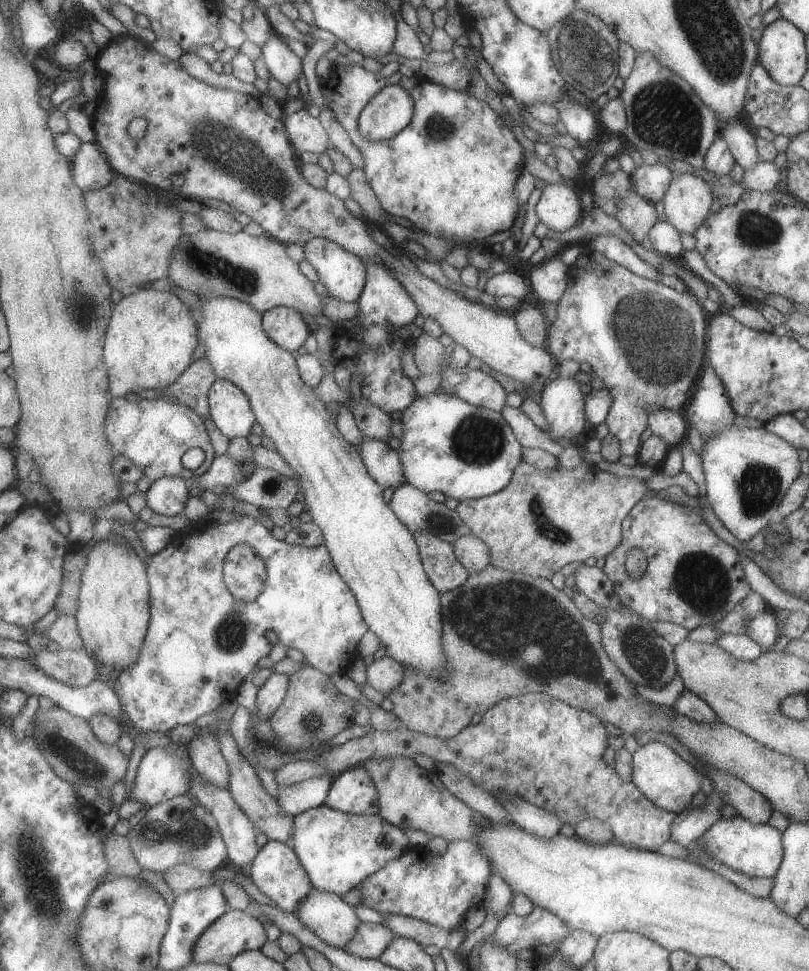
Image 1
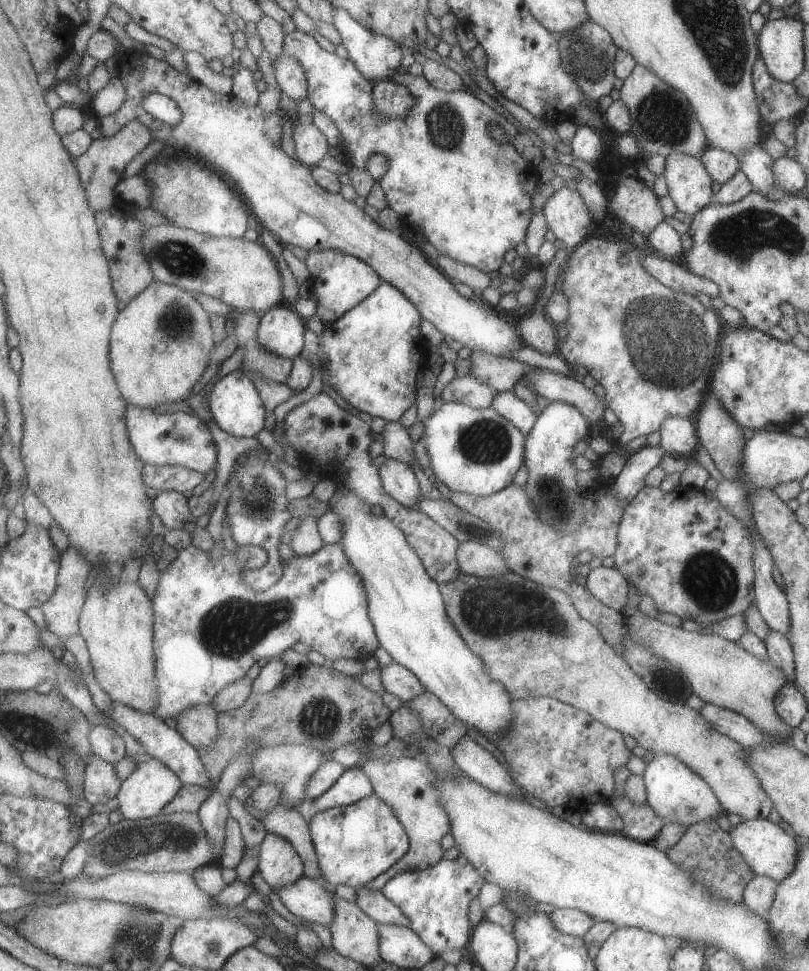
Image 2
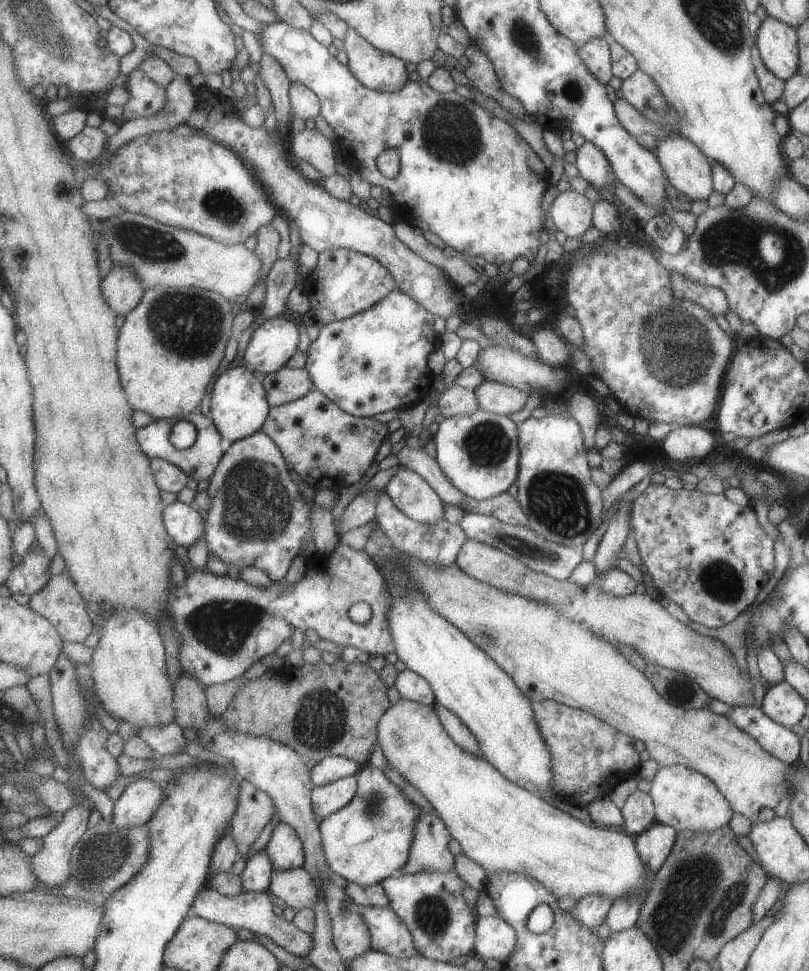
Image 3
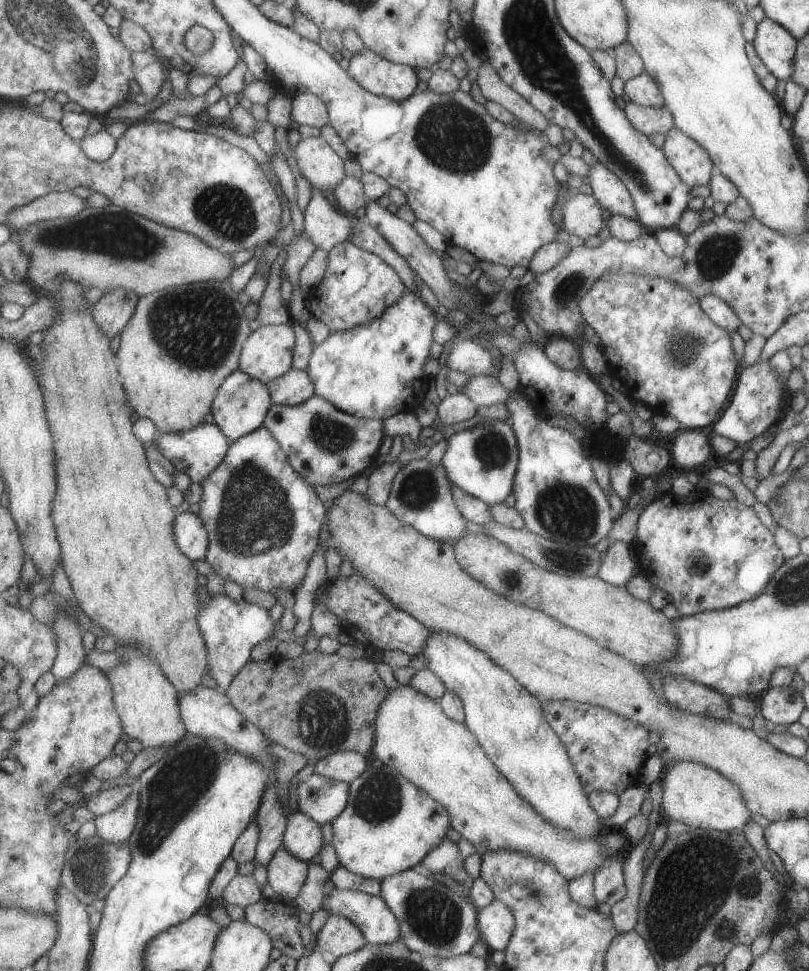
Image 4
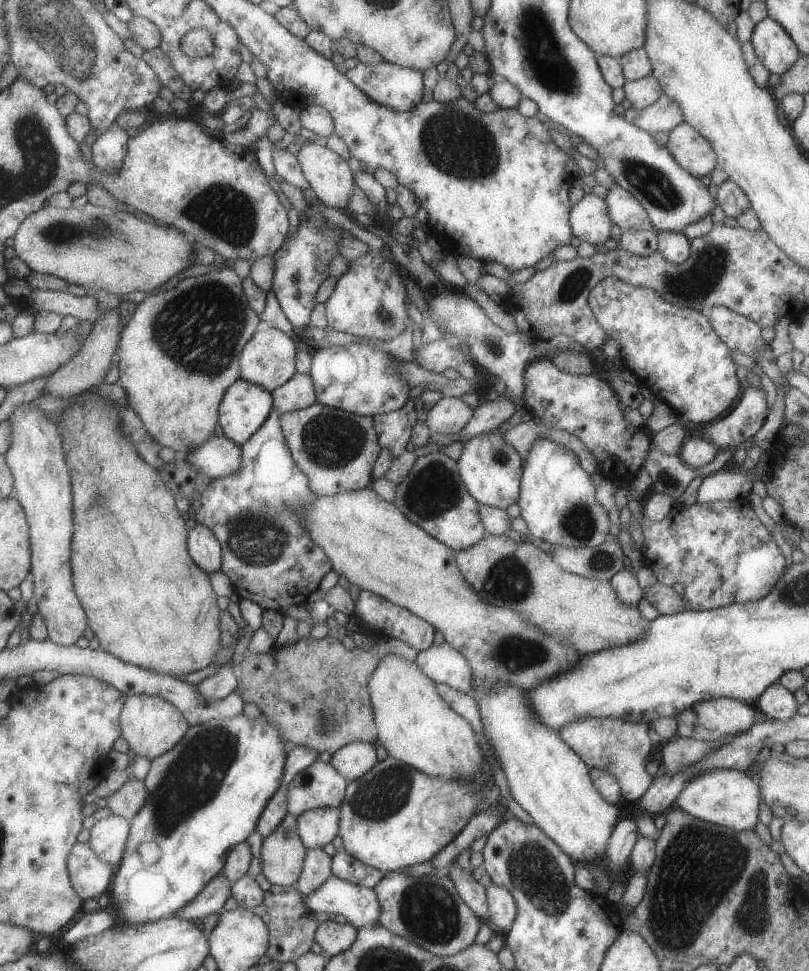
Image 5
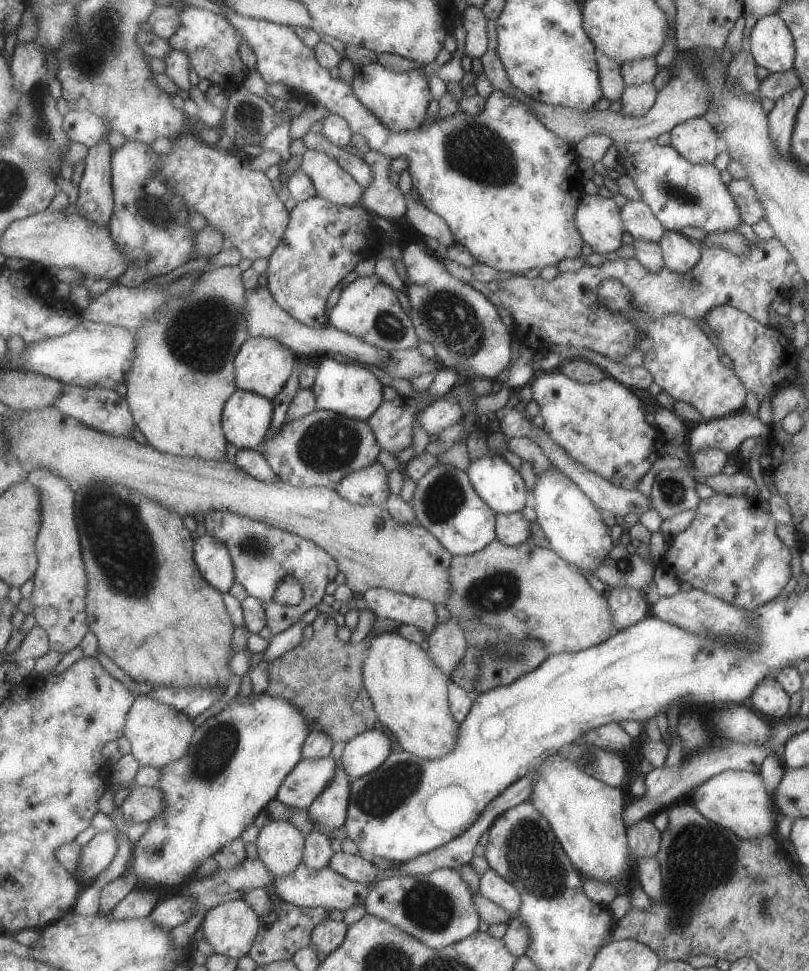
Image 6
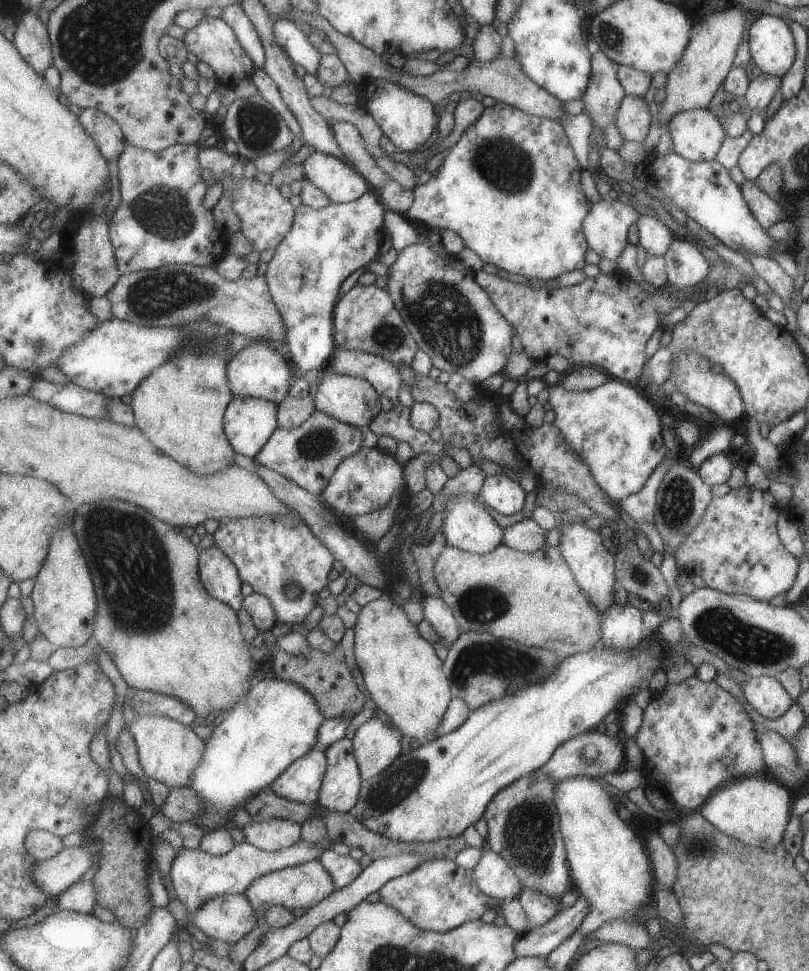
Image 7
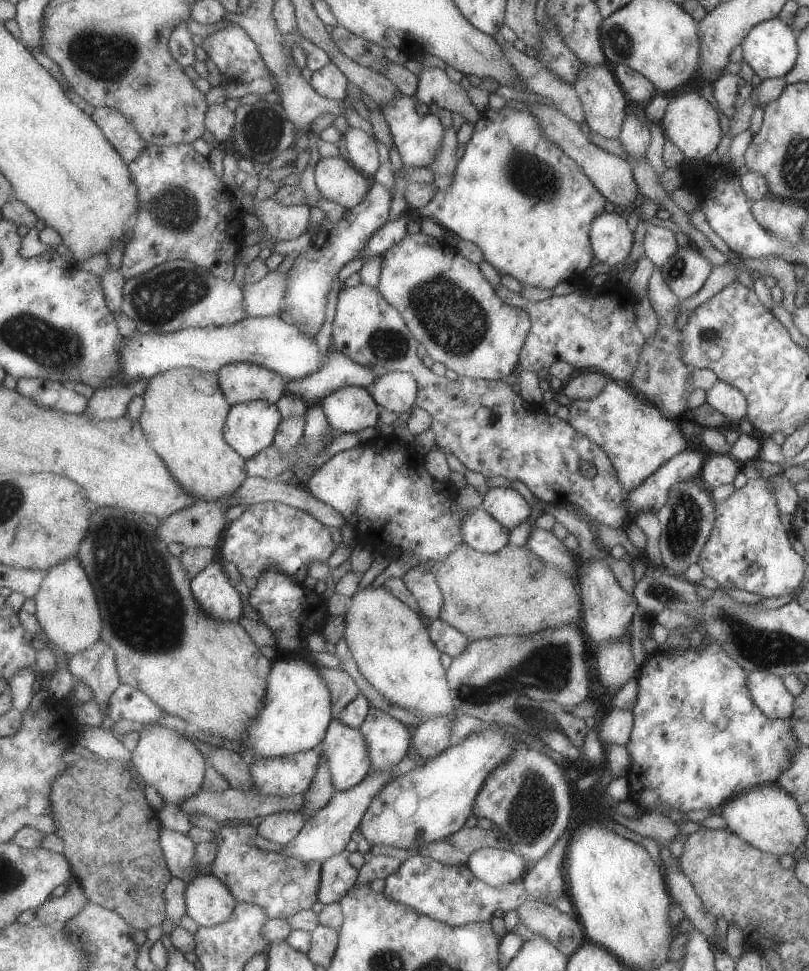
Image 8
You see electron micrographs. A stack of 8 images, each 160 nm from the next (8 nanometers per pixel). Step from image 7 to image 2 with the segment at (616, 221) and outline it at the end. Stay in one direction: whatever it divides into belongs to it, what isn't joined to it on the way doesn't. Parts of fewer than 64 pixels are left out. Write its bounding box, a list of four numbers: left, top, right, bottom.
[542,187,591,247]

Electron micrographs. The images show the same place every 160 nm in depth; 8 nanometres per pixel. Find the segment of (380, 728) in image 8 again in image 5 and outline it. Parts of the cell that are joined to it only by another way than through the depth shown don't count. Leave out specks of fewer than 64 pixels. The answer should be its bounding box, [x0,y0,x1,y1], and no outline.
[330,742,377,781]

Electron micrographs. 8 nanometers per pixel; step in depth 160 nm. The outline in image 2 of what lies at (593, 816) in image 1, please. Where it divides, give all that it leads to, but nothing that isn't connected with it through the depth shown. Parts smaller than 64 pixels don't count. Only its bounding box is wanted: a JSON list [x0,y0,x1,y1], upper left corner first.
[253,697,663,843]

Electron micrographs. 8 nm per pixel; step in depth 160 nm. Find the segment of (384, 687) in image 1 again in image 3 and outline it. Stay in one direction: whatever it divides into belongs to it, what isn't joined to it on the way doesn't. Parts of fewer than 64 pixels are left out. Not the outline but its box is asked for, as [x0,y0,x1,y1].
[393,667,435,707]

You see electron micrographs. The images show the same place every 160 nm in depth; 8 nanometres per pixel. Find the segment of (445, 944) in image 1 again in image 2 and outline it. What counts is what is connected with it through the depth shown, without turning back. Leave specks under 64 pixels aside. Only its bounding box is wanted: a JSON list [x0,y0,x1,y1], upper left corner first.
[356,886,409,928]

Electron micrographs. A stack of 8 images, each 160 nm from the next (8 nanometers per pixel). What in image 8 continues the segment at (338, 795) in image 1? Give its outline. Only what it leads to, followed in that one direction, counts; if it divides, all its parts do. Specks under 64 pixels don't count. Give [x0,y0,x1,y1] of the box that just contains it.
[250,747,321,798]

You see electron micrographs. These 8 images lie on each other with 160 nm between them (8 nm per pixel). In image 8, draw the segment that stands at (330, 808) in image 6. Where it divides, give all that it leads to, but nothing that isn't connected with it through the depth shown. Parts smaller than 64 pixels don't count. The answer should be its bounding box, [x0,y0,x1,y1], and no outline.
[321,720,372,792]

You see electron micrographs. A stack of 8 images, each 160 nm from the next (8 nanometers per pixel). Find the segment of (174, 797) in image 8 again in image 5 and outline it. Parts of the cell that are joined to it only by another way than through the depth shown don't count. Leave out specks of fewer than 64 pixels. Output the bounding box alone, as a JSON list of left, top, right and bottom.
[122,694,192,761]

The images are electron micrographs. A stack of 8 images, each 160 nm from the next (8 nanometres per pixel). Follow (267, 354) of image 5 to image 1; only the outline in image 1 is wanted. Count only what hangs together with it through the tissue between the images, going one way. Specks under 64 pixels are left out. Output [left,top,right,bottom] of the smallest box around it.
[264,306,311,352]

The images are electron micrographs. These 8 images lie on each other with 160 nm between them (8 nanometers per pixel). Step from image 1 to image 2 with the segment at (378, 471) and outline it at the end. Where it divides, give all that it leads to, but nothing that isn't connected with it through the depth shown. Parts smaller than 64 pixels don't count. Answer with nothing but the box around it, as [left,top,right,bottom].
[377,458,421,509]

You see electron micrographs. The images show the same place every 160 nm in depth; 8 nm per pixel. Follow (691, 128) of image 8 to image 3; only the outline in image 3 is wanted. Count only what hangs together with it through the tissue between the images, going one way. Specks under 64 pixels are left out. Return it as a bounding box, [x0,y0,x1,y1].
[655,132,712,202]

